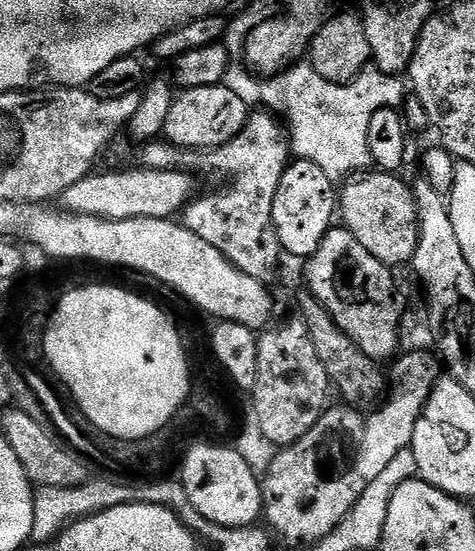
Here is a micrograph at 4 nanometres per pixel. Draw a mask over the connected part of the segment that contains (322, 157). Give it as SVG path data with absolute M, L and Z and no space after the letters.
M232 63L225 71L222 84L248 107L262 106L264 110L281 115L289 134L290 152L298 160L317 163L332 179L347 179L372 168L369 119L382 109L398 110L403 101L403 89L405 93L404 82L398 76L382 73L374 67L364 69L346 85L338 85L317 75L310 63L296 63L282 75L270 79L252 75L246 64Z

